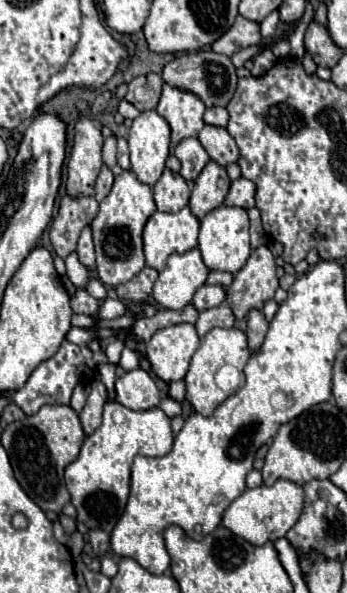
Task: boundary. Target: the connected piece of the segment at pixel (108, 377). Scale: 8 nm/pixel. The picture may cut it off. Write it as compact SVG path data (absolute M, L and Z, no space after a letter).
M101 364L99 368L97 368L97 378L105 384L105 388L109 390L109 398L115 398L113 394L111 394L111 390L113 390L113 382L115 382L115 370L117 370L117 364Z

